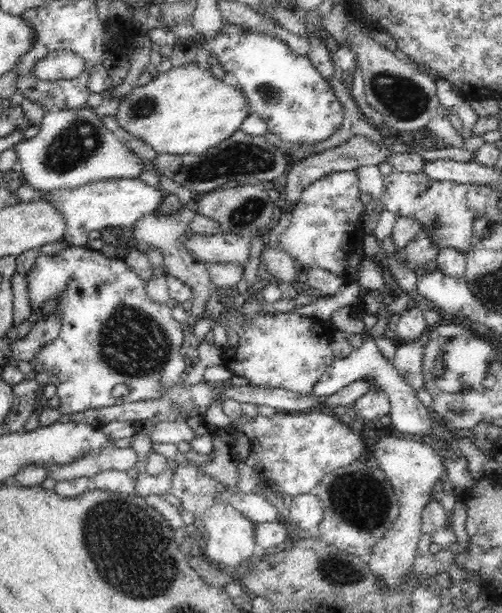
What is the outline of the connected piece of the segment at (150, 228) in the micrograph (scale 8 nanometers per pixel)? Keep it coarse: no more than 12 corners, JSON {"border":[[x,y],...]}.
{"border":[[196,212],[149,214],[131,228],[159,248],[168,272],[191,287],[187,324],[205,316],[211,282],[206,263],[181,245]]}

